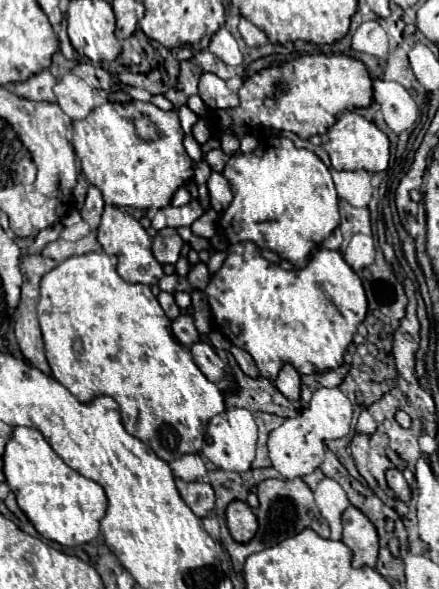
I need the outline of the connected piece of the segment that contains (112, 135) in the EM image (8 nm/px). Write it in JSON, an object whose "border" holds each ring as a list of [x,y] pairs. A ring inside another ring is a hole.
{"border":[[[106,102],[94,108],[84,120],[72,124],[74,136],[72,146],[80,158],[82,174],[96,186],[104,202],[110,206],[130,206],[130,208],[166,208],[174,192],[188,184],[194,176],[192,160],[184,150],[184,130],[178,120],[178,112],[164,112],[152,102]],[[148,116],[160,130],[160,138],[154,142],[144,142],[136,136],[132,118]]]}

